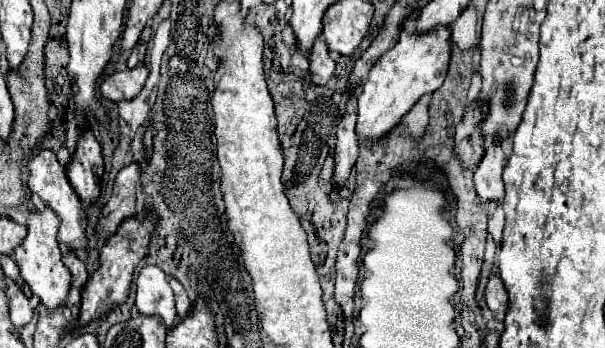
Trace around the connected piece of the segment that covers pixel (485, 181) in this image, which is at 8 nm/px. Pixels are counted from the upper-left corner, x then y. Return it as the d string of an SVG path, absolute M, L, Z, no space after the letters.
M492 143L486 147L484 159L474 171L474 187L478 201L502 201L504 199L504 183L502 183L502 147Z

